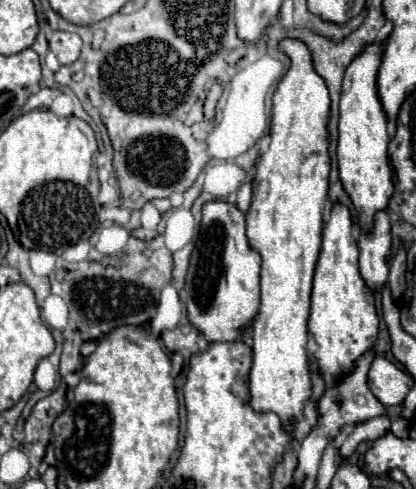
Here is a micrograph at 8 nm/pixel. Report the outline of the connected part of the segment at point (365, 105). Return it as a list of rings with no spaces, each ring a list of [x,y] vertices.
[[[384,42],[366,44],[350,62],[344,74],[342,98],[340,98],[340,138],[338,138],[338,168],[340,180],[352,198],[354,208],[360,214],[362,230],[372,226],[372,216],[378,210],[386,210],[392,196],[392,170],[388,164],[388,118],[378,98],[376,74],[382,62]]]

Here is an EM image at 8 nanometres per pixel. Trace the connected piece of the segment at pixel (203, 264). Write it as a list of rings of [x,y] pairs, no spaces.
[[[212,200],[202,208],[202,226],[200,238],[190,258],[190,268],[184,286],[184,304],[188,308],[190,322],[206,336],[208,342],[232,342],[242,336],[246,324],[254,318],[260,304],[260,254],[250,246],[246,236],[246,216],[244,212],[230,202]]]

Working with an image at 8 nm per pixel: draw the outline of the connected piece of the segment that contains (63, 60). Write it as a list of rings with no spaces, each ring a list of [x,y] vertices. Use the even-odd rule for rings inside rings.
[[[56,30],[48,36],[48,42],[50,42],[50,50],[56,54],[60,64],[72,64],[78,60],[82,50],[82,40],[78,34]]]

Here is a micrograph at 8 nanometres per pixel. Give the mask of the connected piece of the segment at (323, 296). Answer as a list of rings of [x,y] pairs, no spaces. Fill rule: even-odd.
[[[340,202],[332,206],[330,218],[322,228],[322,250],[314,272],[308,328],[318,342],[316,358],[320,372],[330,372],[334,378],[350,372],[354,360],[370,350],[378,336],[374,296],[358,270],[358,246],[352,238],[352,216],[350,210]]]

